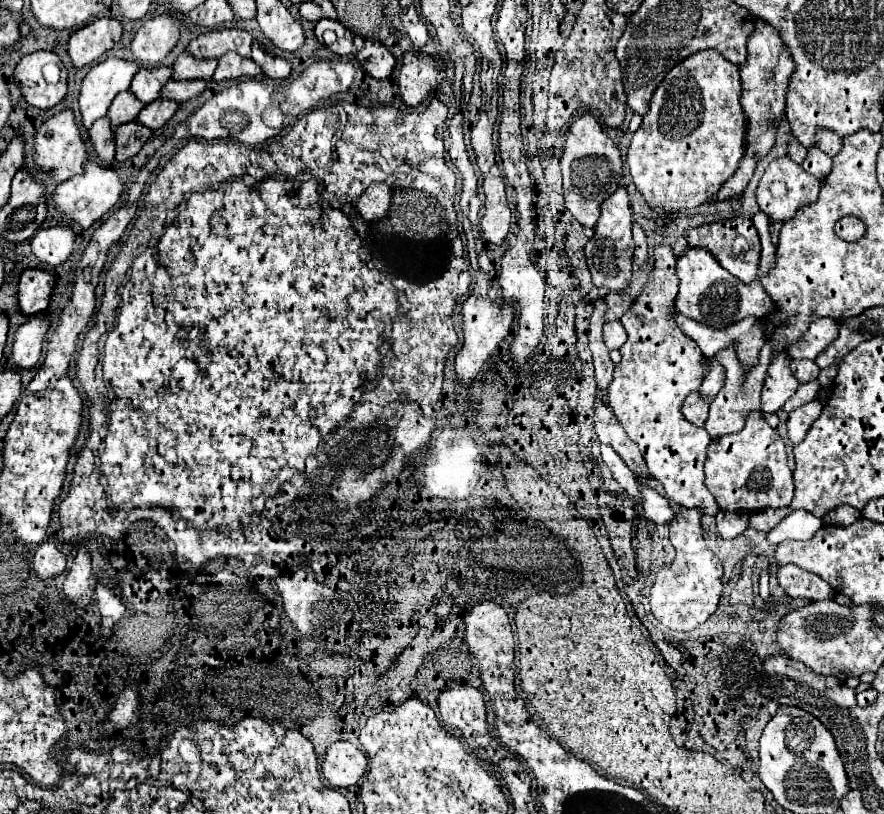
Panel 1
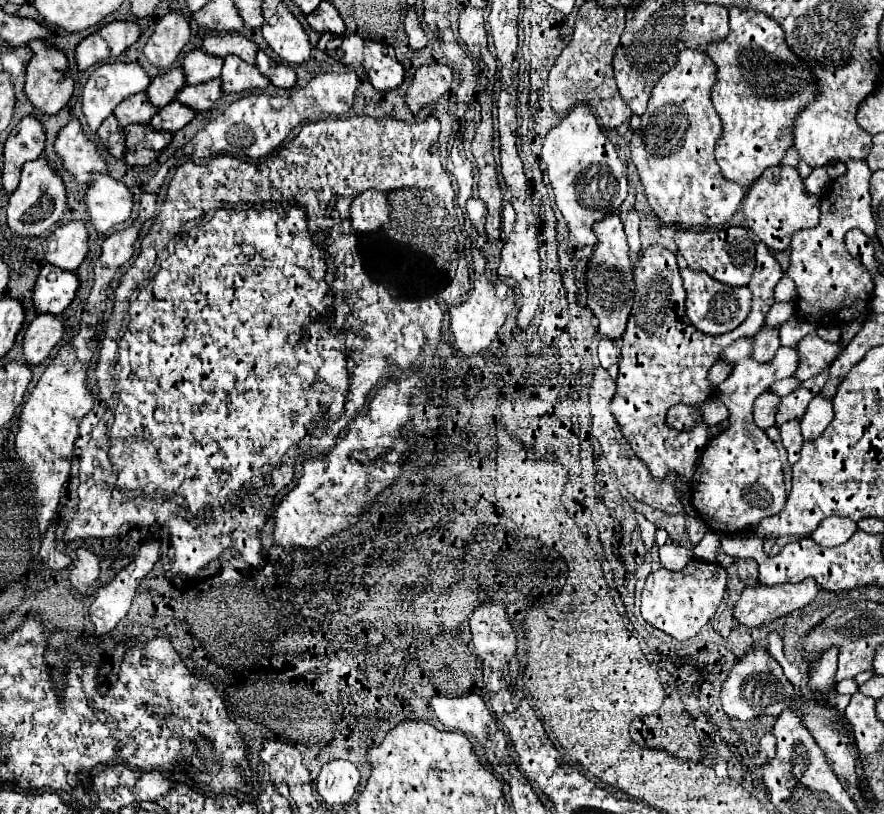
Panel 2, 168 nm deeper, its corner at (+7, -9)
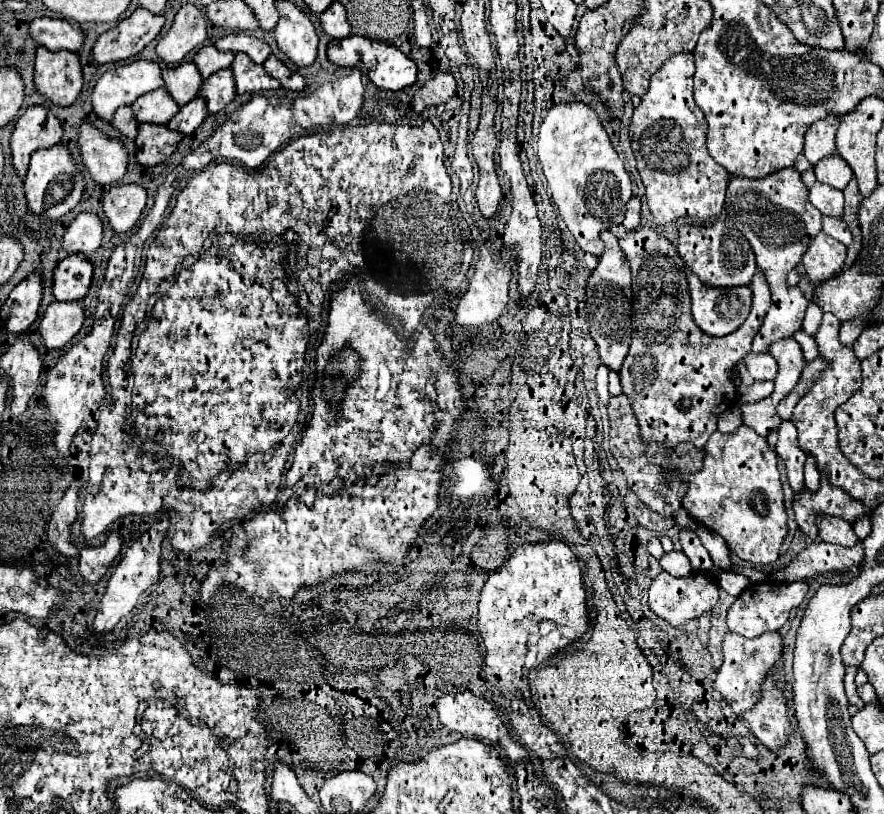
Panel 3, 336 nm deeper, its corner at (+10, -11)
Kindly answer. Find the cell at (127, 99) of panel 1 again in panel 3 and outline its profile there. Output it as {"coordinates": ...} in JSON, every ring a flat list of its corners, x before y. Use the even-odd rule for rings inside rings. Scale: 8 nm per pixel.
{"coordinates":[[158,88,150,94,144,94,132,104,132,110,138,122,152,122,152,124,168,124,174,114,178,114,180,106,170,98,166,88]]}

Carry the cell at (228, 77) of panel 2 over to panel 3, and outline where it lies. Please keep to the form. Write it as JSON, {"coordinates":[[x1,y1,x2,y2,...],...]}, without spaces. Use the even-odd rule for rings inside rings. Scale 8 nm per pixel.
{"coordinates":[[238,52,232,64,234,80,236,80,236,90,238,94,244,92,266,92,266,90,278,90,280,84,272,76,266,74,264,66,254,64,250,56]]}

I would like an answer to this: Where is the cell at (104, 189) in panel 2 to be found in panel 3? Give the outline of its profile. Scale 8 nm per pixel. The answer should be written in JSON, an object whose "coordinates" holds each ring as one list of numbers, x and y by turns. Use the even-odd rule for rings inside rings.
{"coordinates":[[140,184,114,186,104,196,104,214,114,232,128,232,136,226,142,210,146,208,148,194]]}

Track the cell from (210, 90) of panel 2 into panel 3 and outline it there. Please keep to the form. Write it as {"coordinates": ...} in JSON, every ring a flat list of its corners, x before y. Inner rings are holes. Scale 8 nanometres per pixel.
{"coordinates":[[224,68,224,70,214,72,210,78,206,78,200,88,200,96,204,96,208,100,210,112,216,114,216,112,224,110,224,106,228,106,236,96,232,70]]}

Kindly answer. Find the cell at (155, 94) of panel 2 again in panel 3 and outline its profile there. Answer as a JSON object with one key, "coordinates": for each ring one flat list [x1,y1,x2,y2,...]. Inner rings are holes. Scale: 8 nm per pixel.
{"coordinates":[[184,62,178,68,164,68,162,76,164,76,164,86,170,90,172,98,180,106,188,104,194,96,198,96,198,90,204,82,194,62]]}

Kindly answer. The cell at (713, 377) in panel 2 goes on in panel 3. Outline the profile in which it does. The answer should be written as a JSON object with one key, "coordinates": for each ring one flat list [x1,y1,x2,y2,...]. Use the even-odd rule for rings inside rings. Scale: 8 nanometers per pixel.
{"coordinates":[[640,226,638,230,626,232,626,236,620,238,620,248,624,250,630,270,632,270,632,294,634,294,632,344,620,372,622,392,632,400,632,408,634,408,634,414,638,416,644,442,662,442,666,446,692,442,694,446,702,448,706,440,710,438,710,434,716,432,716,418,720,416,720,412,738,404,738,388,730,380,728,372,750,352,752,338,756,336,766,316,766,310,770,306,768,284,762,272,758,270,750,284,754,290,754,300,752,300,752,312,748,320,736,332,722,338,714,338,714,336,702,334,702,330,698,330,692,318,684,260,680,258,678,250,674,248,670,240,666,240,662,234,658,234,650,226]]}

